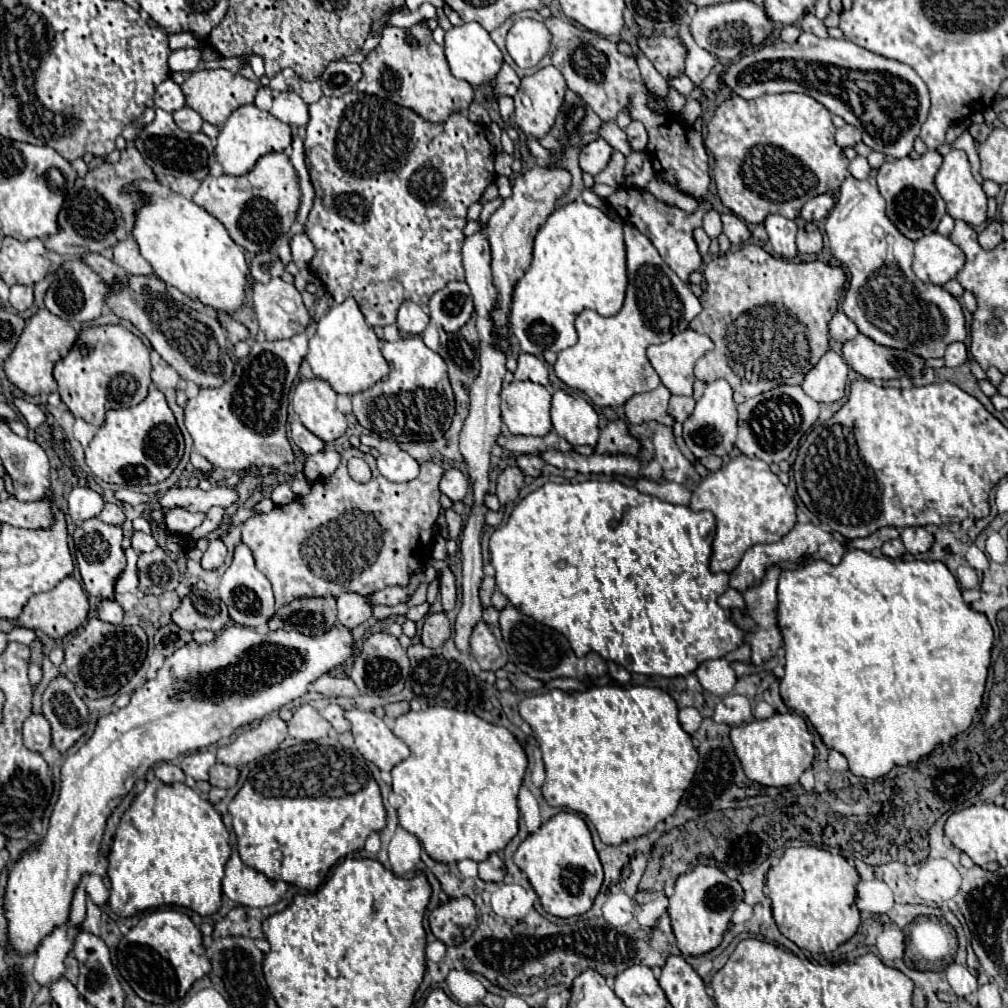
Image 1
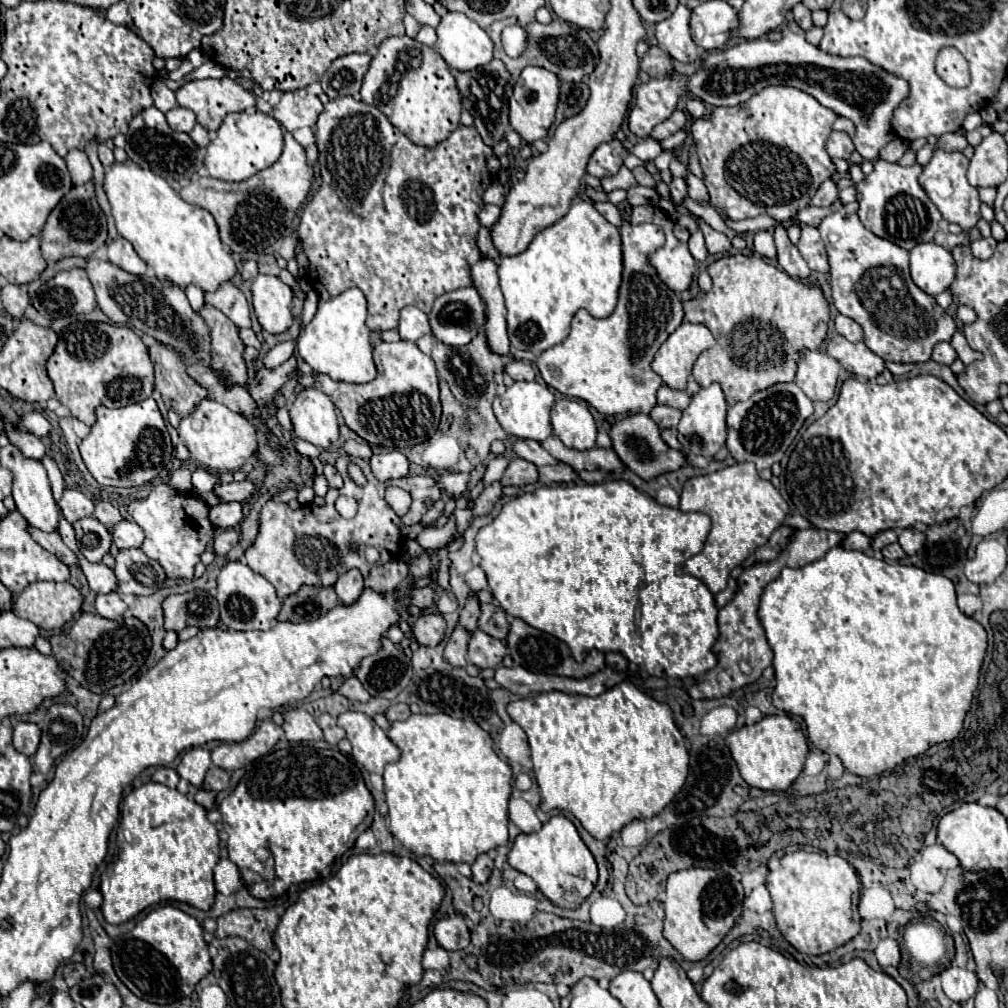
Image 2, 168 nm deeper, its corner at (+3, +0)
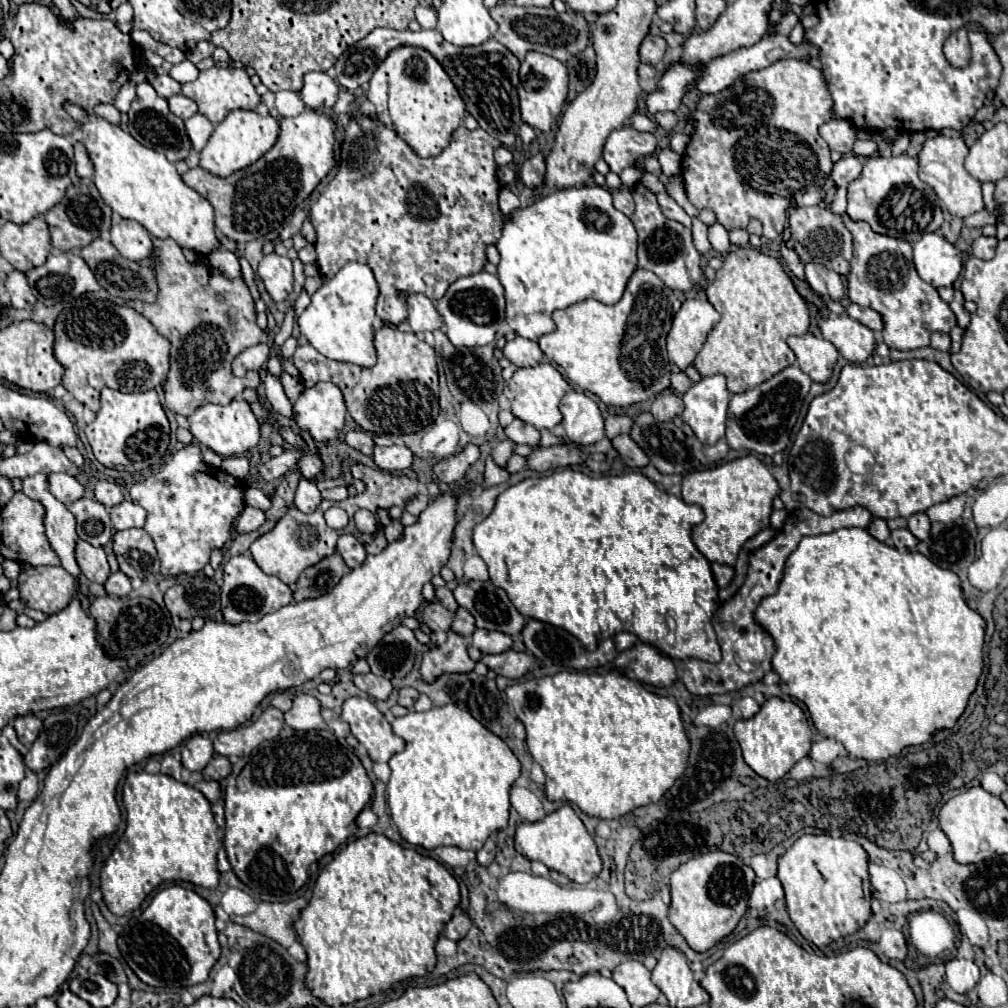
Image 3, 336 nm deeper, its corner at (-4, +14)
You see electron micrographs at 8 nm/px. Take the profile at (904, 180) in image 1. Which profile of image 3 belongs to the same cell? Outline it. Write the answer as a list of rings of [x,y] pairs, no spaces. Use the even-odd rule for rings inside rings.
[[[872,155],[866,163],[864,169],[860,173],[858,179],[850,181],[848,187],[848,207],[846,207],[846,215],[852,221],[864,221],[870,225],[870,229],[874,233],[880,235],[888,235],[888,237],[896,237],[896,239],[904,239],[908,243],[916,243],[924,233],[934,233],[940,229],[944,217],[942,217],[942,209],[938,205],[938,197],[934,193],[934,189],[930,185],[926,185],[924,181],[920,181],[918,177],[918,159],[908,157],[908,155],[898,155],[898,157],[880,157],[880,155]]]

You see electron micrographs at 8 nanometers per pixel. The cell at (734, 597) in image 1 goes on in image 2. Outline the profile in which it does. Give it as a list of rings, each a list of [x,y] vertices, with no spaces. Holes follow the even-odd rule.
[[[743,461],[721,471],[693,477],[685,483],[681,493],[681,511],[699,511],[711,517],[711,531],[701,553],[685,563],[687,573],[701,577],[711,593],[719,593],[727,587],[727,577],[733,567],[741,565],[757,547],[769,541],[769,535],[783,525],[789,505],[771,481],[765,481],[755,471],[753,463]]]

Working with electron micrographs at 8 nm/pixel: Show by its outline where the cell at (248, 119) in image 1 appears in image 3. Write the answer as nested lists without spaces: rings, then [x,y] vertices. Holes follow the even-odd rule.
[[[236,109],[226,115],[222,123],[216,125],[214,133],[210,135],[206,147],[200,153],[200,167],[218,175],[218,177],[228,177],[252,163],[256,163],[278,139],[280,125],[274,117],[266,115],[260,117],[256,111],[244,111]]]

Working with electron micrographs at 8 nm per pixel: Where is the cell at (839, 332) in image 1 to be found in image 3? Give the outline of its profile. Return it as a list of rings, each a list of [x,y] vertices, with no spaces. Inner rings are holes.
[[[852,303],[850,307],[846,307],[846,311],[848,311],[848,315],[850,315],[852,319],[860,321],[862,325],[866,325],[866,327],[872,329],[872,331],[882,331],[882,329],[884,329],[884,321],[882,321],[880,313],[876,313],[874,309],[860,307],[860,305]]]

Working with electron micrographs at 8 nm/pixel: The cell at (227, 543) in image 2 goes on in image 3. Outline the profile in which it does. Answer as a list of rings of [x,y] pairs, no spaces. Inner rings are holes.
[[[246,507],[244,513],[238,517],[236,529],[238,529],[238,533],[250,533],[250,531],[256,531],[264,521],[266,521],[264,511],[260,511],[256,507]]]

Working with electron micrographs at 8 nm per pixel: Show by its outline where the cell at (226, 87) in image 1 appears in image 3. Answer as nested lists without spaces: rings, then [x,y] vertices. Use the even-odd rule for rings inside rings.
[[[210,67],[200,71],[198,79],[182,85],[182,95],[192,99],[198,105],[198,113],[208,117],[214,125],[218,125],[230,111],[234,109],[256,109],[260,105],[260,95],[256,93],[250,77],[244,69],[228,69],[228,67]]]

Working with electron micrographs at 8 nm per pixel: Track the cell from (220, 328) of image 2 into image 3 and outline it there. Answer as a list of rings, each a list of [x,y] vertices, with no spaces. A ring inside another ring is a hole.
[[[154,239],[154,253],[150,255],[150,259],[154,259],[150,267],[156,271],[158,295],[156,295],[154,303],[142,303],[142,315],[172,345],[172,349],[170,349],[170,373],[168,373],[168,379],[164,381],[166,407],[172,413],[188,417],[198,407],[202,407],[206,403],[228,405],[228,401],[234,401],[236,395],[244,387],[256,389],[260,385],[258,371],[248,371],[246,377],[234,377],[232,375],[232,361],[242,351],[246,351],[248,347],[266,341],[266,333],[256,323],[254,299],[252,299],[246,283],[242,281],[242,277],[226,279],[218,269],[214,269],[212,265],[206,265],[204,261],[188,263],[180,245],[176,245],[176,241],[172,241],[172,239]]]

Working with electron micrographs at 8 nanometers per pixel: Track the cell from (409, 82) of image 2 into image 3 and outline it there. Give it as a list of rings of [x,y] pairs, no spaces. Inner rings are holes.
[[[414,47],[390,51],[374,71],[366,97],[376,107],[378,121],[394,129],[420,157],[440,155],[466,115],[464,101],[442,65],[428,51]]]

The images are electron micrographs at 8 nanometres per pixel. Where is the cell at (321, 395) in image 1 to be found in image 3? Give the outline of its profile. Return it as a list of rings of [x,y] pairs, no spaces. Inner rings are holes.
[[[316,383],[314,387],[304,389],[294,403],[296,425],[316,443],[338,439],[344,427],[344,419],[344,397],[334,383]]]

